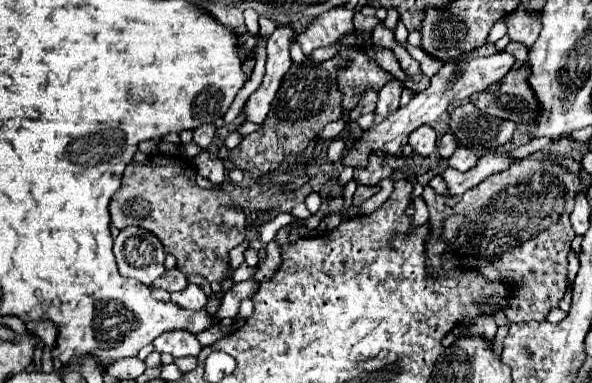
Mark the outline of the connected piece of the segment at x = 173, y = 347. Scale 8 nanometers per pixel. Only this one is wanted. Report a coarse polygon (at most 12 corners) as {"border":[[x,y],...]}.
{"border":[[184,330],[164,332],[152,344],[158,352],[196,358],[196,336]]}

